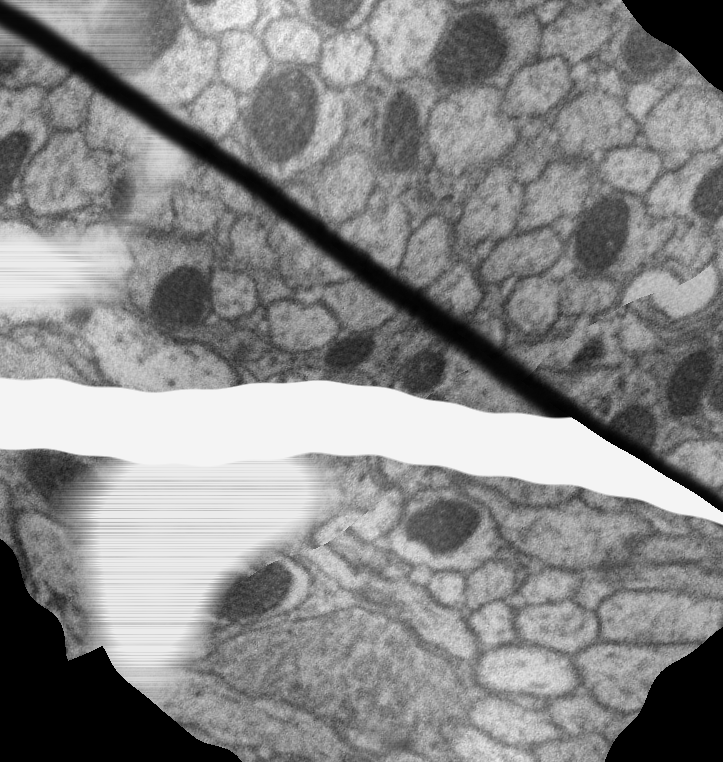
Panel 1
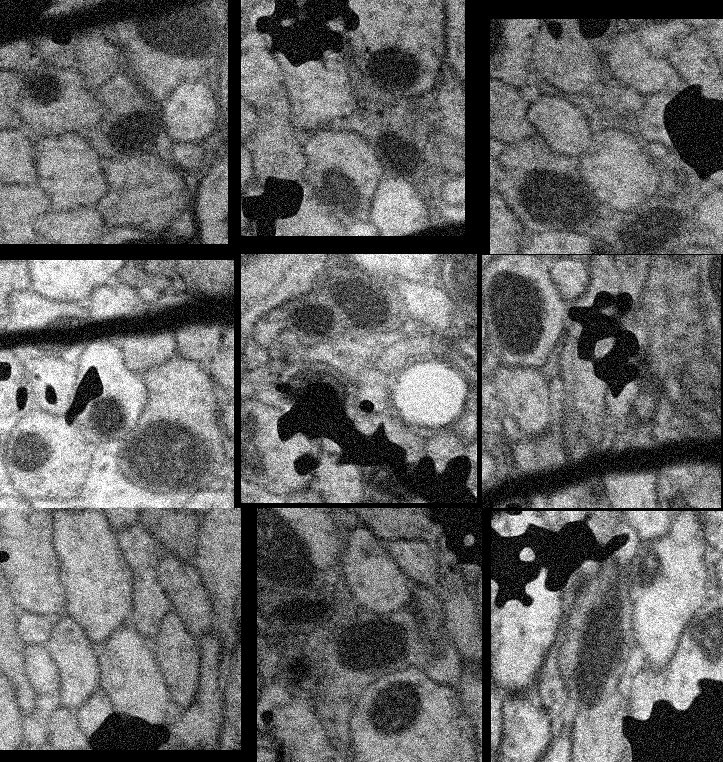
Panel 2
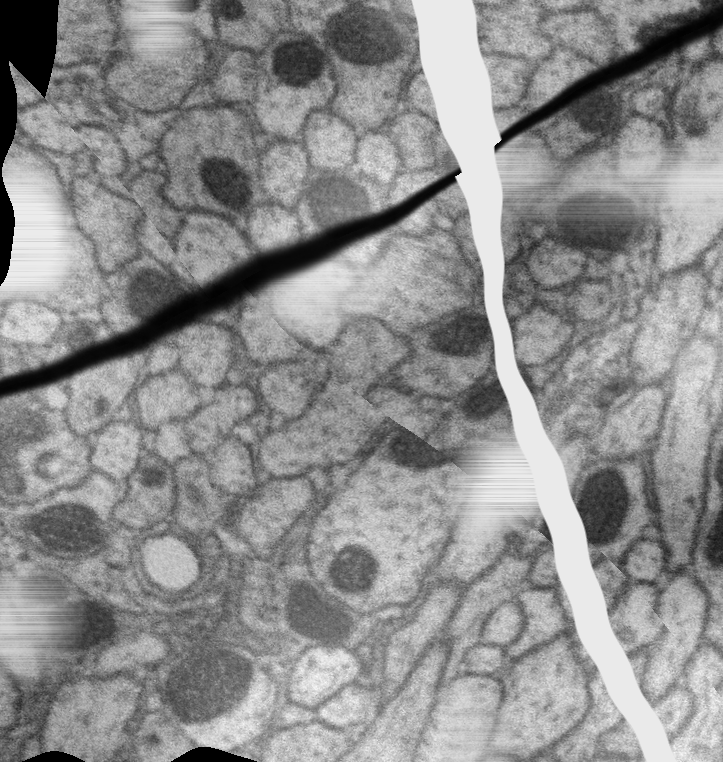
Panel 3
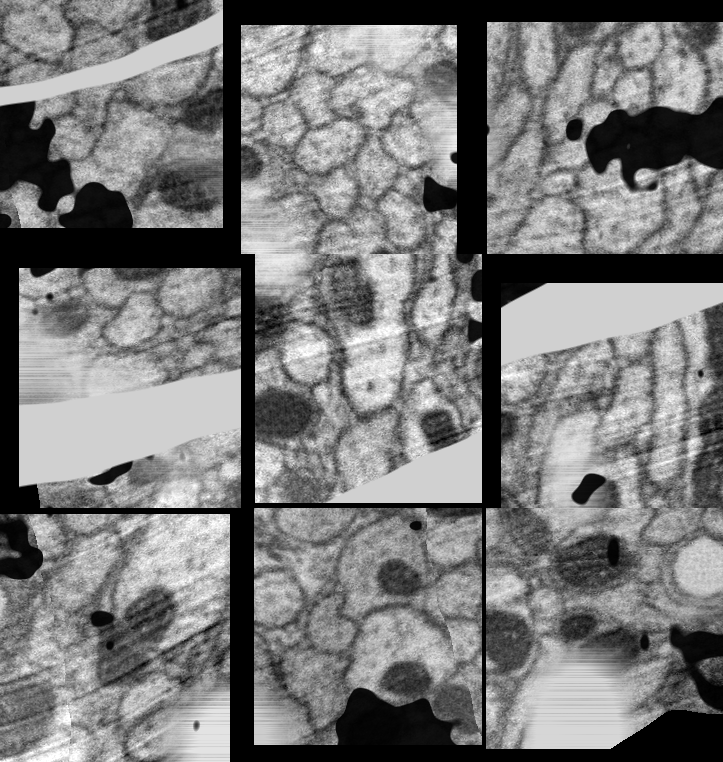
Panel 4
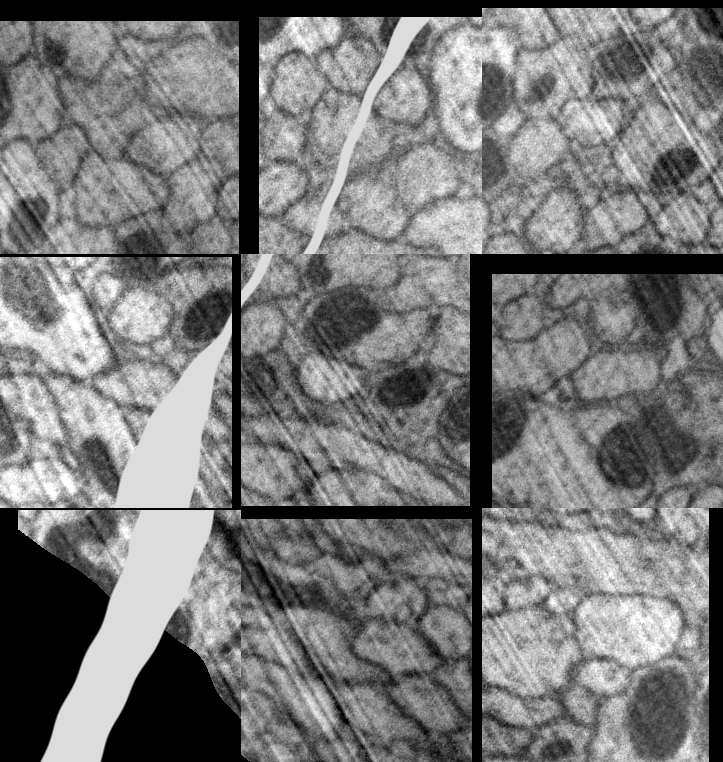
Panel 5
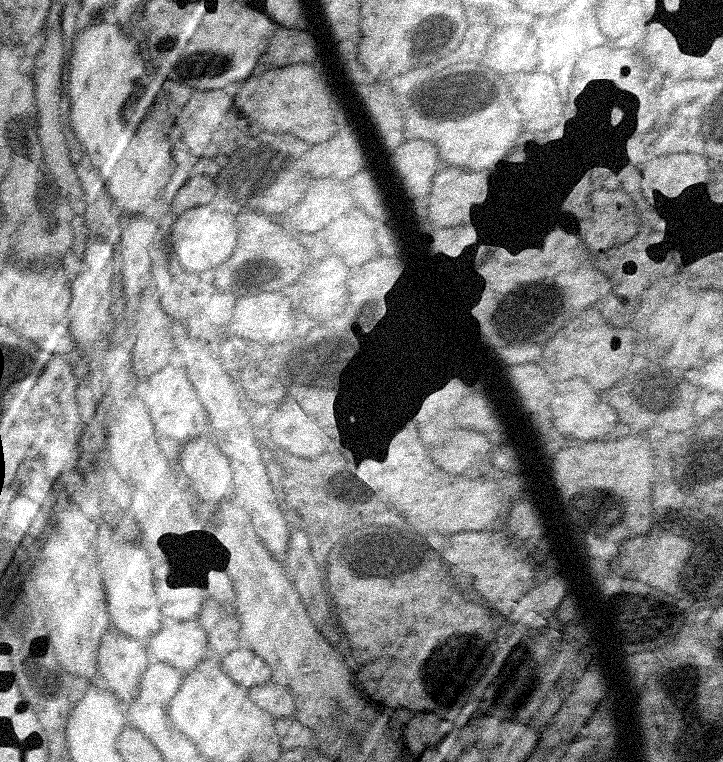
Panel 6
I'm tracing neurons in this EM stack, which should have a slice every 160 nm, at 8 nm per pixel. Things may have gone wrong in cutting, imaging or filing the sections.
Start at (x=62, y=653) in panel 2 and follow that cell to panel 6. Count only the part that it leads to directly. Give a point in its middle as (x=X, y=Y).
(x=244, y=666)

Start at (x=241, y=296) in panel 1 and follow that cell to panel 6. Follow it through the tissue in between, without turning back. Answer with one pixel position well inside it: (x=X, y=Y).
(x=264, y=317)

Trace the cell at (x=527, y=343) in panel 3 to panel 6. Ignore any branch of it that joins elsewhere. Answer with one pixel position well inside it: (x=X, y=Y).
(x=294, y=425)

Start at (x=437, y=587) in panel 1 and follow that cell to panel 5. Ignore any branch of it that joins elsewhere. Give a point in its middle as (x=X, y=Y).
(x=406, y=602)

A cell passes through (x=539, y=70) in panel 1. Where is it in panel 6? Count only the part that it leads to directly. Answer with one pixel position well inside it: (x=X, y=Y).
(x=578, y=412)

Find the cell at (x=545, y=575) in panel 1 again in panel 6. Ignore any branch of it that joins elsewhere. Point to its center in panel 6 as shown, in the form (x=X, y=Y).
(x=271, y=697)

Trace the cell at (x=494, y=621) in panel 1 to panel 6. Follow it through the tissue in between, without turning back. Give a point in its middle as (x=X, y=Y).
(x=185, y=645)

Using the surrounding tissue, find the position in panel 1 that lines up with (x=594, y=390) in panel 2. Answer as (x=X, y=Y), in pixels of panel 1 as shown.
(x=333, y=578)

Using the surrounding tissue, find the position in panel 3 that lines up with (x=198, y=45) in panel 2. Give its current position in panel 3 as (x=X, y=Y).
(x=627, y=206)

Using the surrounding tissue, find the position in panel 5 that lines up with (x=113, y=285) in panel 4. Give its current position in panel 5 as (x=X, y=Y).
(x=573, y=73)

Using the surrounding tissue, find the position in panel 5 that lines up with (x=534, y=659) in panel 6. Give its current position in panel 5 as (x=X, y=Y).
(x=676, y=407)

